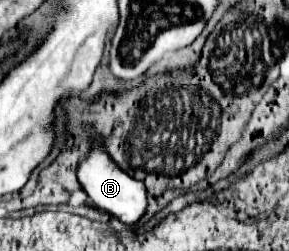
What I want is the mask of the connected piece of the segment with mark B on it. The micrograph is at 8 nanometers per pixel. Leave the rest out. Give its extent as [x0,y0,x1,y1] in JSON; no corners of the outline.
[77,133,147,225]

